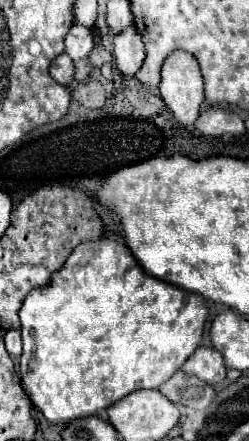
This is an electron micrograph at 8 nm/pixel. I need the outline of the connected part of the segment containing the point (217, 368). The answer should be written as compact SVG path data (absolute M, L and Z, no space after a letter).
M200 346L182 366L186 374L196 376L198 380L216 386L222 384L226 378L226 366L222 360L222 354L218 354L214 348Z

